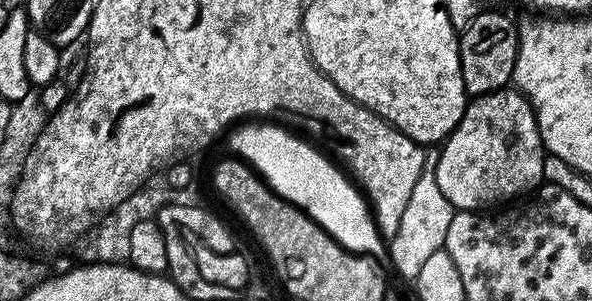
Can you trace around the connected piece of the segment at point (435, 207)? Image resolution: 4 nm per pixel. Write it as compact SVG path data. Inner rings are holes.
M433 170L423 171L420 181L412 189L412 198L404 209L404 217L400 221L400 229L396 229L396 237L388 240L390 267L398 270L408 281L414 281L420 273L420 265L426 264L432 253L443 250L448 237L448 225L452 225L455 209L440 193L440 185L436 185Z

